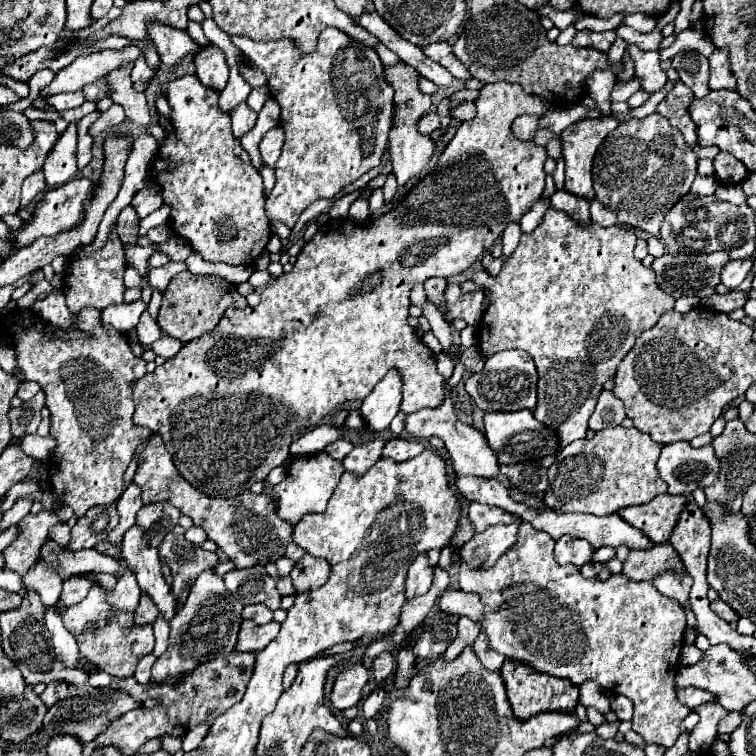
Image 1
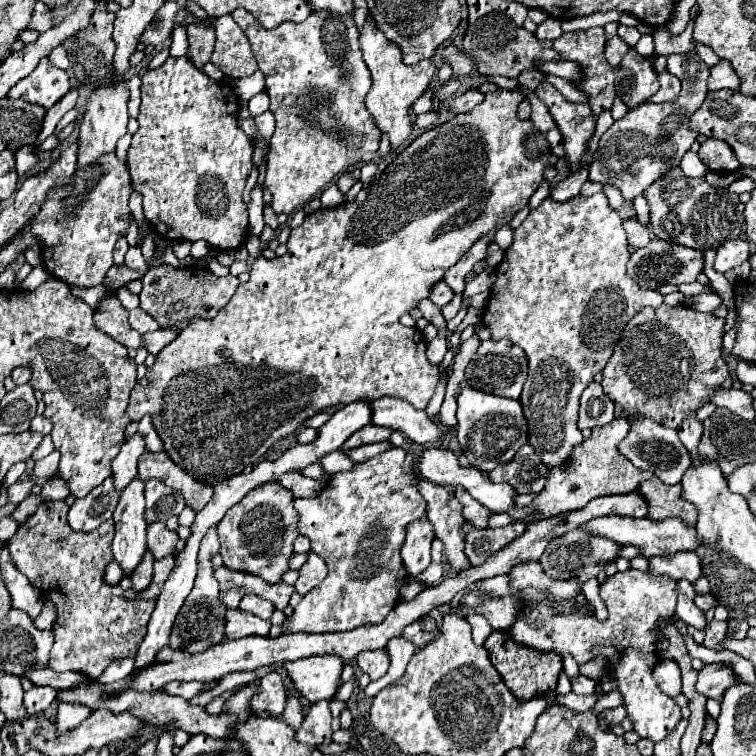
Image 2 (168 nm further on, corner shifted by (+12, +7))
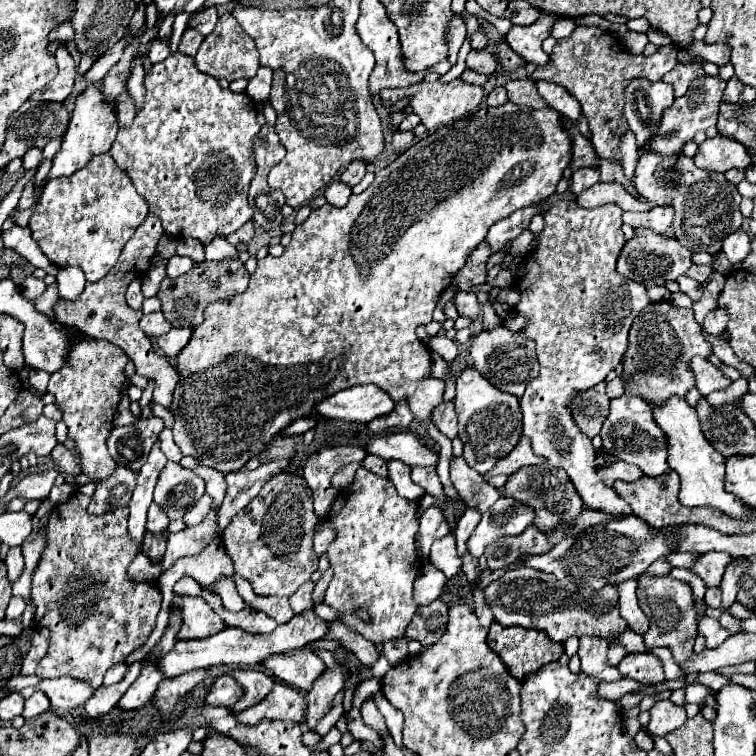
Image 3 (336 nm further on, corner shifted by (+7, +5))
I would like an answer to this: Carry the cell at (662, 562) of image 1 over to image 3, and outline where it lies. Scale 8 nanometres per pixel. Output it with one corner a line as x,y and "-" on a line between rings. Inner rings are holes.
707,553
707,555
701,555
701,559
691,569
707,583
707,587
719,587
723,571
731,561
733,561
731,555

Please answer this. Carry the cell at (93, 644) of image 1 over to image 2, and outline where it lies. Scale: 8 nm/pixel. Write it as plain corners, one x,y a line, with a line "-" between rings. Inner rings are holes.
42,501
32,517
26,519
14,533
14,537
6,543
14,565
24,573
34,587
38,587
46,599
54,601
58,615
54,623
54,647
50,657
50,667
54,671
82,671
88,677
96,679
114,659
134,657
144,635
148,619
154,611
154,601
144,599
126,599
120,587
112,587
104,583
104,567
112,561
112,537
114,537
114,521
102,523
98,529
90,533
76,533
66,523
68,505
64,501

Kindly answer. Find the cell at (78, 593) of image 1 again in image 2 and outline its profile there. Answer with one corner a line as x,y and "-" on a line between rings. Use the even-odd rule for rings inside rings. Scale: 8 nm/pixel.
110,561
108,565
106,565
106,569
104,569
104,581
108,583
108,585
118,585
118,581
124,577
124,573
122,573
122,569
120,569
120,565
116,563
116,561

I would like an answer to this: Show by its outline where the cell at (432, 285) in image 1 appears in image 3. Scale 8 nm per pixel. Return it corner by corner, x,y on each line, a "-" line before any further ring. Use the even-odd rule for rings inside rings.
457,293
455,297
455,303
457,303
457,311
461,317
469,317
471,321
475,321
481,313
481,305
477,301
477,295
475,293

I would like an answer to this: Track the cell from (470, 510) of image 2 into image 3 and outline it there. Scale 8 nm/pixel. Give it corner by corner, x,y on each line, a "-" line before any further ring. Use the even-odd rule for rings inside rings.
451,457
451,481
467,505
477,507
479,513
489,511
499,499
497,489
485,483
483,475
471,469
463,457

